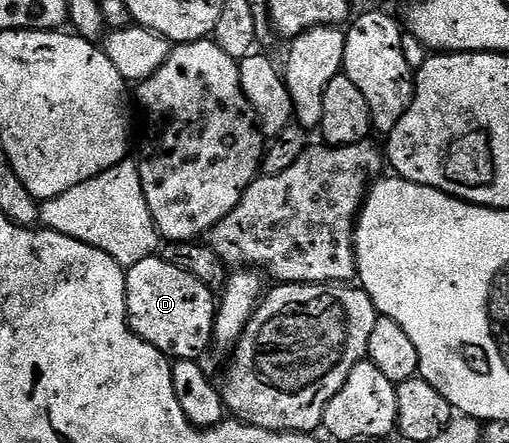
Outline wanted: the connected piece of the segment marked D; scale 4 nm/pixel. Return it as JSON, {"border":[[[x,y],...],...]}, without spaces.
{"border":[[[154,255],[145,258],[135,266],[126,270],[127,274],[127,324],[135,336],[145,343],[157,347],[168,359],[181,361],[199,361],[202,353],[212,348],[215,335],[215,314],[217,297],[205,283],[193,279],[193,275],[185,275],[181,267],[173,267],[173,263],[164,261],[162,256]]]}

